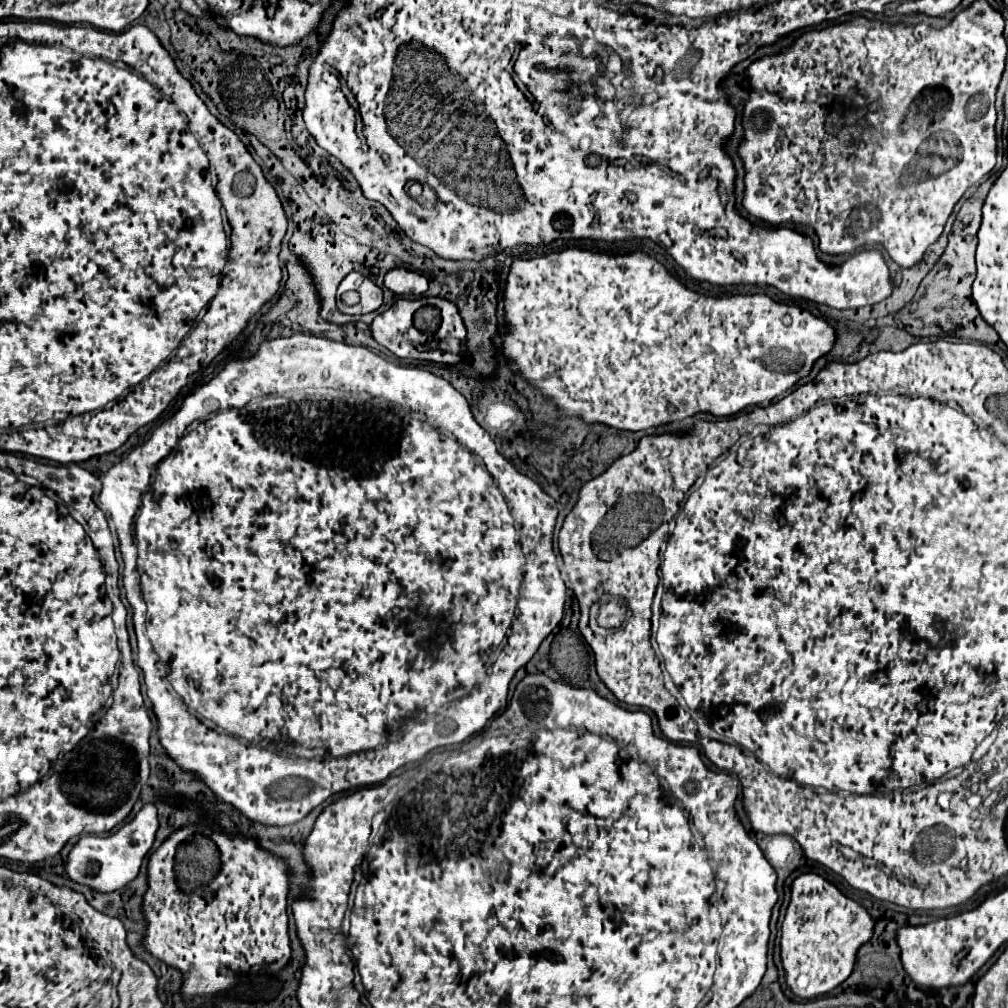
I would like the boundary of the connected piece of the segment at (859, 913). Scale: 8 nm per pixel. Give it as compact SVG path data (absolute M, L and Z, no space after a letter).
M802 874L792 884L792 898L786 910L786 918L782 922L782 966L786 970L786 982L790 990L804 998L812 1000L816 996L828 994L836 986L840 986L854 970L856 952L862 944L870 942L874 932L874 920L866 912L866 908L850 898L846 898L834 884L824 880L818 874Z

